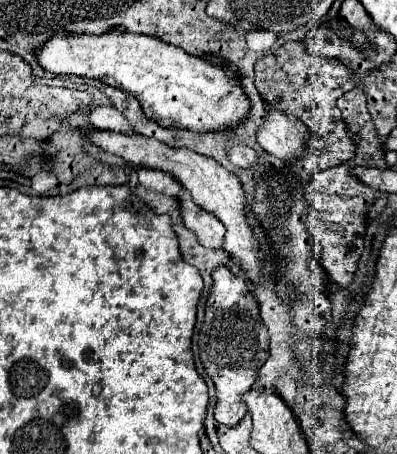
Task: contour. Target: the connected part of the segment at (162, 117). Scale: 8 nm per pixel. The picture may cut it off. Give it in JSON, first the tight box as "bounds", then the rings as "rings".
{"bounds":[34,31,250,133],"rings":[[[108,31],[102,35],[58,33],[40,45],[34,55],[38,65],[48,73],[92,77],[134,95],[144,115],[160,127],[208,133],[236,129],[248,117],[250,101],[238,79],[228,77],[220,65],[188,55],[158,37],[128,31]]]}

